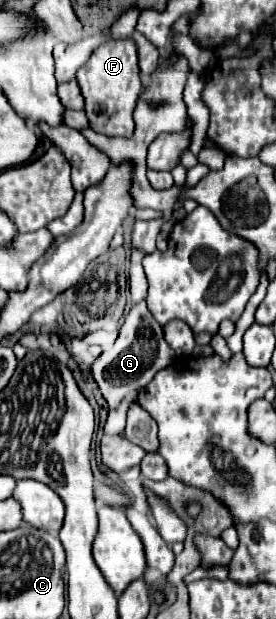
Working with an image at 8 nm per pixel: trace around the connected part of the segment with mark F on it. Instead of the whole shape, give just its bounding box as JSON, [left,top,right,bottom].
[76,37,141,137]

